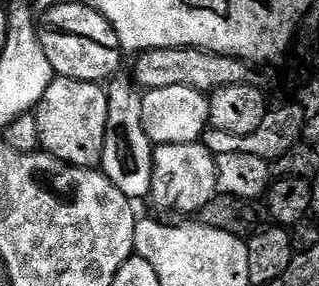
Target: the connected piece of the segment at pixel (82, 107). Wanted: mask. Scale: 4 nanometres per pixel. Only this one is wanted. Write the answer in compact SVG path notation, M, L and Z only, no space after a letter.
M56 76L33 111L40 130L40 147L60 162L80 168L98 167L106 134L106 102L107 92L100 83Z

